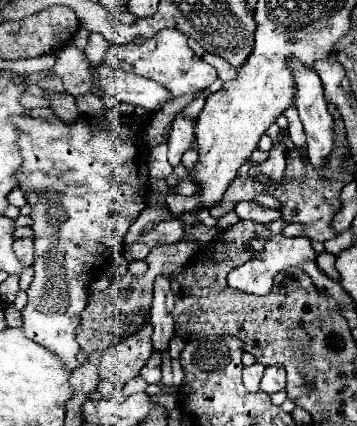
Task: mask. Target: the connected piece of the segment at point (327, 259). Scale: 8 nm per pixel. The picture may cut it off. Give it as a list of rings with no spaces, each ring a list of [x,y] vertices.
[[[328,252],[318,254],[318,258],[316,258],[318,268],[320,268],[328,278],[332,278],[332,280],[338,282],[340,278],[338,278],[338,272],[336,272],[336,268],[334,268],[334,262],[336,262],[336,256],[334,256],[334,254],[328,254]]]

